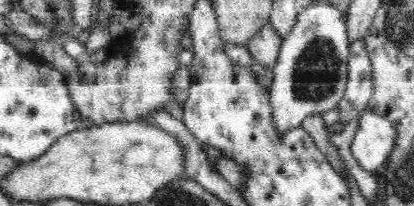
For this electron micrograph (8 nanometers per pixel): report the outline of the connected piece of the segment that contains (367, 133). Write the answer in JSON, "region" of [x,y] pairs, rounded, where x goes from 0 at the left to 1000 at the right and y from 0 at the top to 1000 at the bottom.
{"region":[[[884,524],[872,539],[860,655],[845,699],[853,767],[889,835],[918,830],[937,796],[961,684],[961,631],[932,563]]]}

